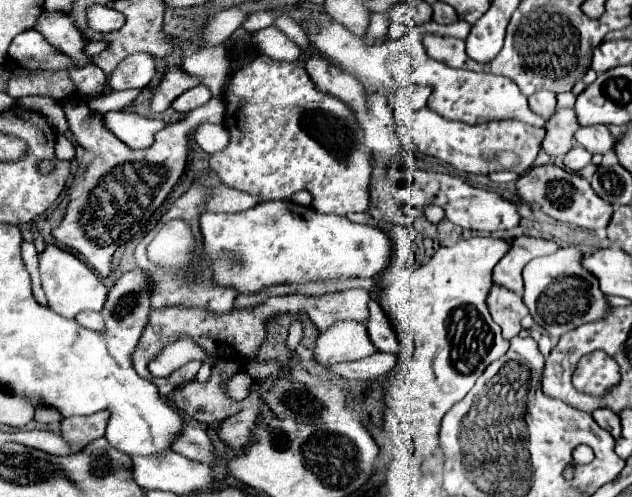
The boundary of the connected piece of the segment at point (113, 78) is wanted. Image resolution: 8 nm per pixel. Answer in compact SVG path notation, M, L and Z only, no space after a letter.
M134 53L128 55L110 75L108 85L112 91L122 91L122 89L144 89L150 79L154 77L156 67L154 59L148 53Z

